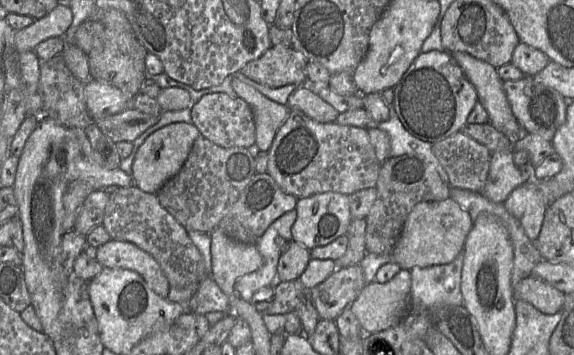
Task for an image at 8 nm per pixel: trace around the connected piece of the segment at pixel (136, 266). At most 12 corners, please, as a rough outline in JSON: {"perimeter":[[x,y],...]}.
{"perimeter":[[111,239],[95,250],[104,268],[138,273],[157,295],[170,285],[135,244]]}

